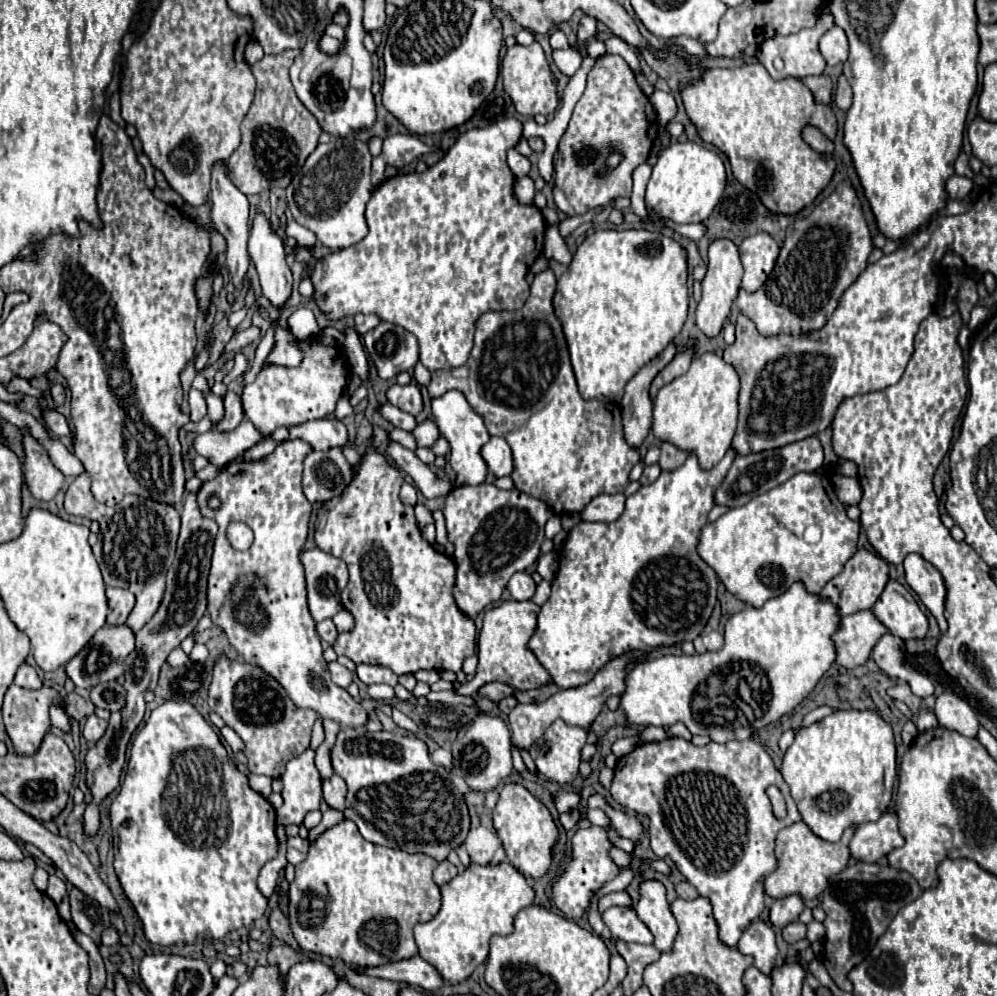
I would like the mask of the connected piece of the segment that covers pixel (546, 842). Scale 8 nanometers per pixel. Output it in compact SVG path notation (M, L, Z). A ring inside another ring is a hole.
M507 783L501 787L501 797L493 809L493 827L503 843L507 861L517 867L525 877L543 877L551 867L551 849L559 837L559 831L549 811L519 783Z

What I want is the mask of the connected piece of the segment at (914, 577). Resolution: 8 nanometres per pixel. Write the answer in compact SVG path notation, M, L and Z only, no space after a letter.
M909 553L903 561L905 565L905 581L907 585L919 595L921 603L929 609L929 613L937 619L941 633L945 633L947 629L947 621L945 621L945 581L941 577L941 573L929 563L925 561L919 553Z

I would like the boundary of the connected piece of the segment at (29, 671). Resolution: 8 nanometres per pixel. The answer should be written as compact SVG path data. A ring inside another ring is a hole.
M23 663L23 665L17 669L17 675L15 675L15 685L23 687L23 689L37 689L37 687L41 687L41 683L43 683L43 681L39 679L37 671L35 671L31 665Z

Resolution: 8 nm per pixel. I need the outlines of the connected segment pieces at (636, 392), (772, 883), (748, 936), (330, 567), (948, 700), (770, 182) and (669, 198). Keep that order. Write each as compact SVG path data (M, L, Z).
M671 343L661 355L649 361L625 387L625 397L621 401L623 413L623 427L625 439L631 447L639 447L645 435L651 429L651 399L649 399L649 385L653 377L671 363L677 353L677 345Z
M803 821L781 829L777 835L777 845L775 845L775 855L779 859L779 867L765 879L765 893L775 899L787 897L793 893L799 893L803 899L819 897L827 887L827 879L831 875L841 873L847 867L847 863L851 859L849 841L853 835L855 835L855 827L849 827L843 833L841 841L829 843L829 841L823 841L821 837L817 837Z
M755 919L749 923L749 927L743 931L737 949L741 953L749 953L755 959L755 967L769 975L769 971L775 965L777 959L777 945L775 945L775 933L769 925L765 925L761 919Z
M315 547L301 553L301 563L305 567L309 611L313 619L319 623L333 617L343 609L341 591L349 579L345 561Z
M943 691L937 695L935 701L935 715L939 719L941 727L955 729L965 737L975 737L979 729L977 715L969 707L965 699L955 695L953 691Z
M759 61L743 63L741 67L733 67L733 69L703 69L697 81L683 87L681 99L687 117L697 127L699 137L705 143L715 145L719 151L723 151L729 157L735 179L749 191L757 193L759 199L765 203L765 207L769 207L771 211L793 215L801 211L805 205L809 205L831 181L835 169L831 157L813 151L801 139L801 129L805 123L811 123L819 127L829 139L835 139L837 119L829 105L819 105L813 101L813 93L799 79L789 77L777 81L767 73L767 69Z
M691 141L671 143L653 165L645 203L673 223L703 223L719 203L725 189L725 179L725 165L717 153Z

